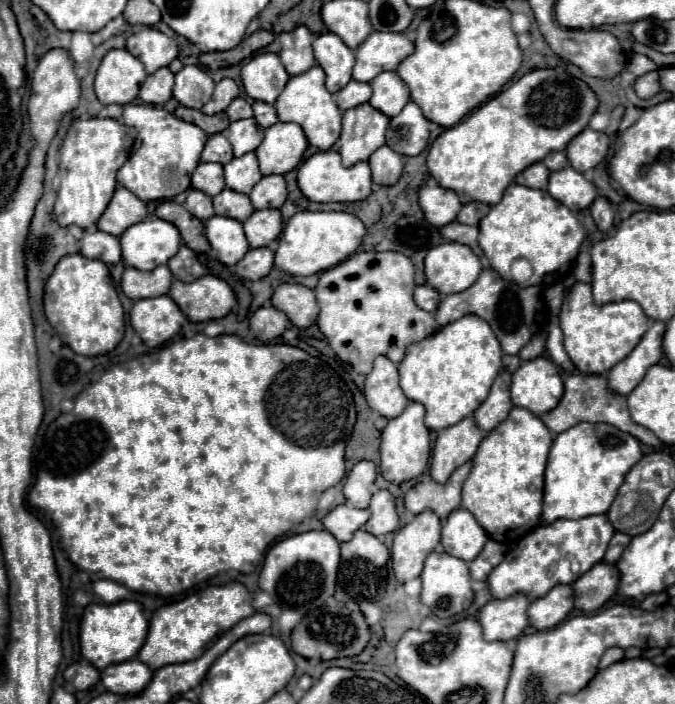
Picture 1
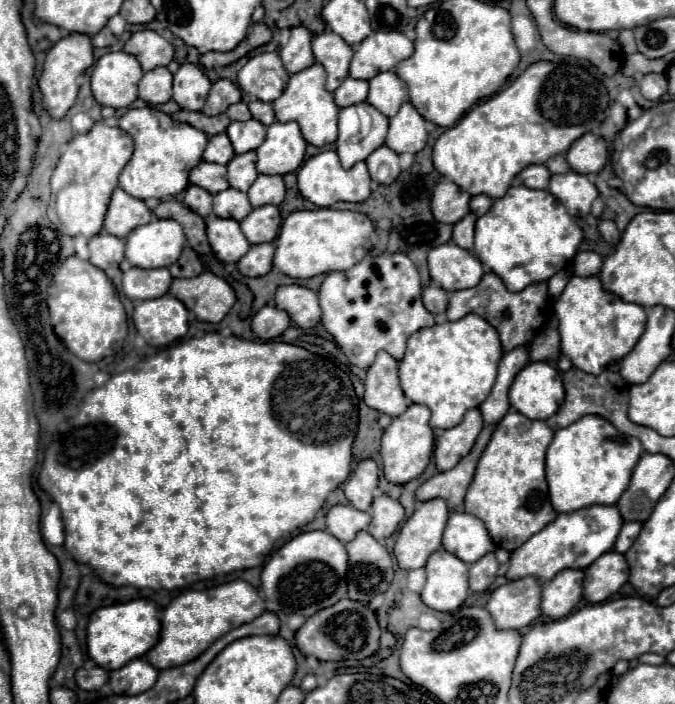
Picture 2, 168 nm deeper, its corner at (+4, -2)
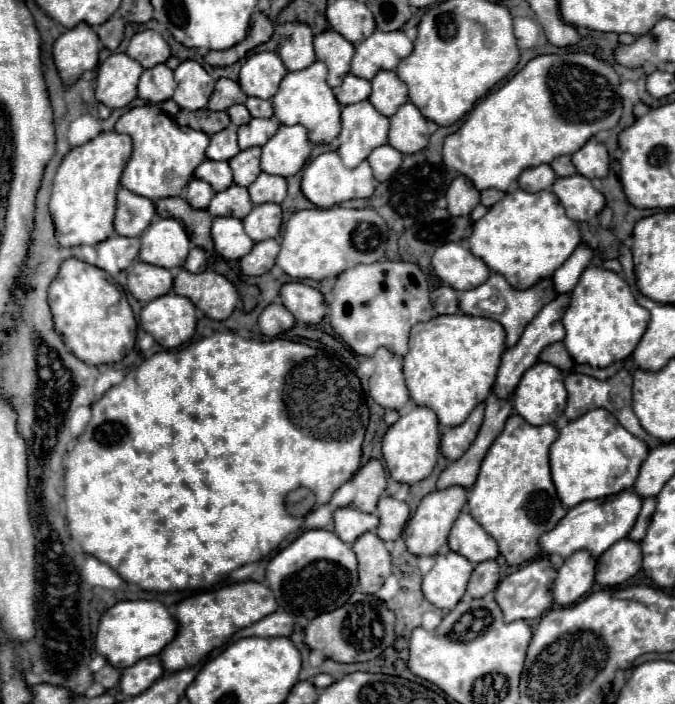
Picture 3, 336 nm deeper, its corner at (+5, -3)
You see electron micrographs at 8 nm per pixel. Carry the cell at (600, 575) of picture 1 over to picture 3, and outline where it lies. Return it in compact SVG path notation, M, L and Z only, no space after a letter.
M620 539L608 551L598 557L596 563L596 583L600 587L618 587L636 575L642 567L642 551L638 543L630 539Z

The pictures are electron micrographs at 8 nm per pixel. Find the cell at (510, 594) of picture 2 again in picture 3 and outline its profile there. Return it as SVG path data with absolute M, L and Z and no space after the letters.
M536 559L530 565L526 565L524 569L502 579L494 591L494 597L504 613L504 621L512 623L518 619L530 621L530 619L542 617L544 611L548 611L552 605L552 591L550 589L552 589L554 577L556 577L556 569L552 567L552 563L548 559Z

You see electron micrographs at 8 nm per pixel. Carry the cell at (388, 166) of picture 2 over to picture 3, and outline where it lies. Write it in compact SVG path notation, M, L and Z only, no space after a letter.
M382 145L376 147L370 155L368 155L368 163L374 171L374 177L378 181L386 181L392 177L392 173L400 167L402 163L402 153L398 153L394 147L390 145Z

